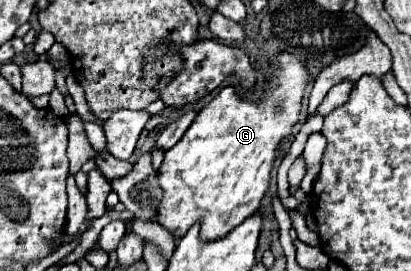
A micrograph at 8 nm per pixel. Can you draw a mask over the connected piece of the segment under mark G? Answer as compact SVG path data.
M282 53L282 55L278 55L276 63L272 65L272 77L270 77L268 83L266 83L266 93L264 93L262 101L252 103L252 101L240 99L240 97L236 95L234 87L224 87L224 89L196 115L194 123L192 123L190 129L184 133L184 137L182 137L172 149L168 149L168 151L164 153L164 161L162 161L160 175L158 175L158 181L160 181L160 187L162 187L164 195L162 195L162 201L160 201L160 205L158 205L156 221L158 221L164 229L168 229L172 235L176 235L176 237L184 237L186 231L188 231L194 223L200 223L200 225L204 225L204 235L200 235L202 241L216 241L216 239L226 237L226 235L228 235L234 227L238 227L244 219L248 219L250 215L254 215L254 213L258 211L258 207L260 207L260 199L264 197L264 193L266 193L266 189L268 189L268 185L270 185L270 171L272 171L272 165L274 165L274 159L276 159L276 149L278 149L280 141L282 141L286 135L290 135L294 123L298 121L298 115L300 115L300 101L302 101L302 95L304 95L304 89L306 89L308 79L310 79L310 73L308 73L308 69L298 61L298 57Z

